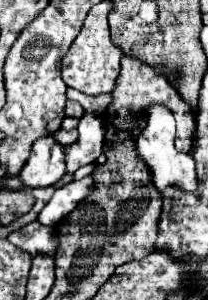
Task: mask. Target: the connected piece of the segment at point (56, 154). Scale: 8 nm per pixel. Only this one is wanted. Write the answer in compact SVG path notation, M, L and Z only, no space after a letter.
M41 136L31 146L31 154L19 172L23 188L45 188L57 184L65 174L63 146L53 136Z

